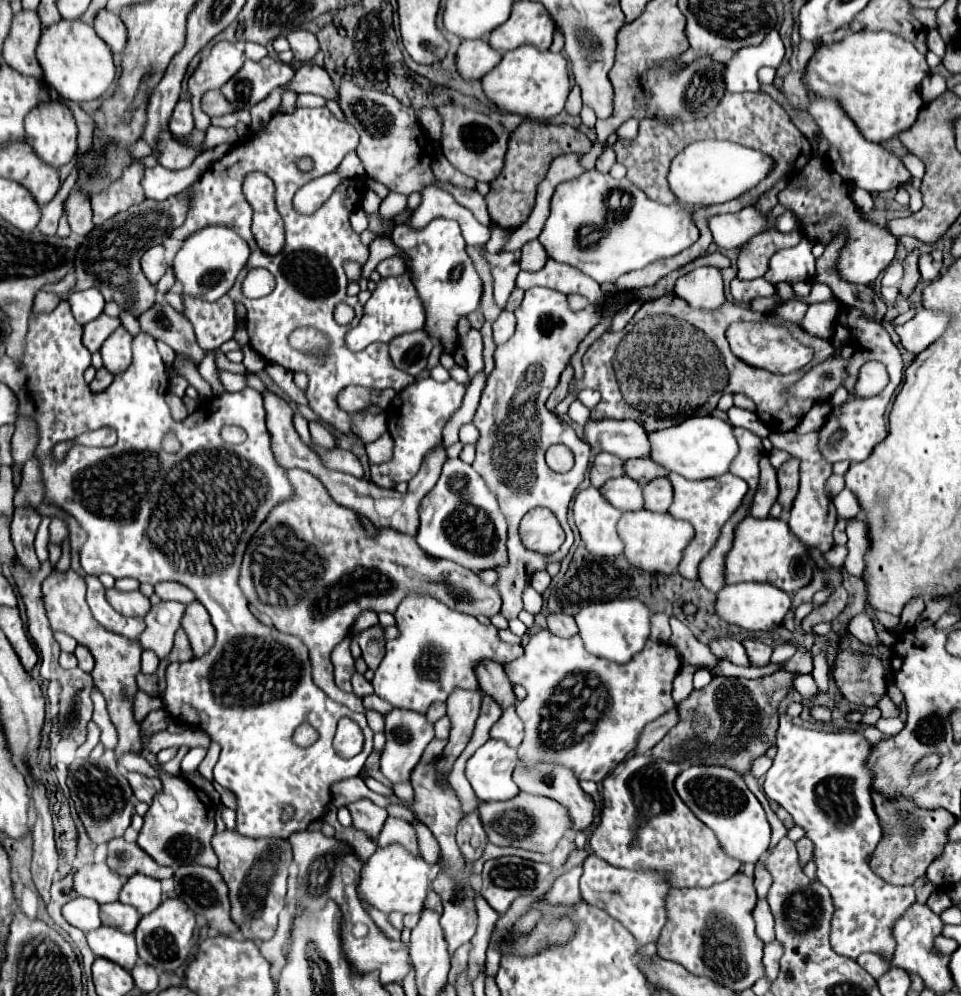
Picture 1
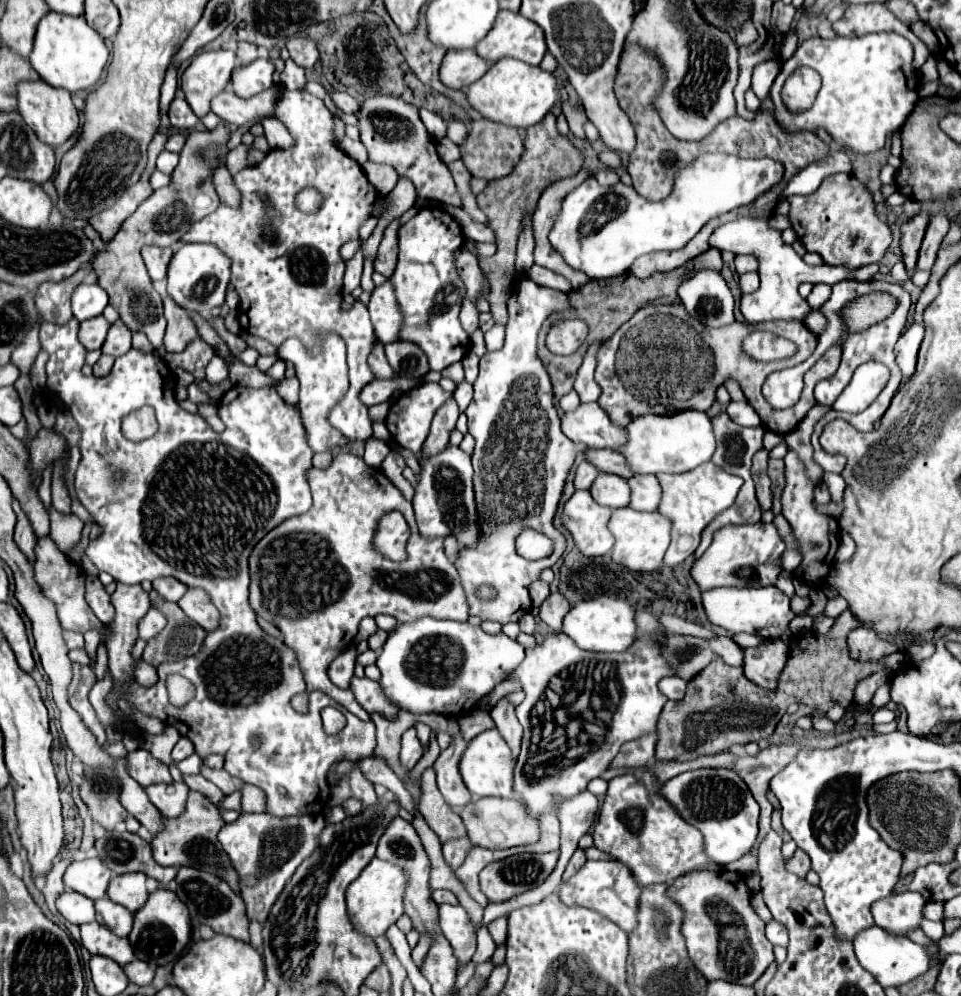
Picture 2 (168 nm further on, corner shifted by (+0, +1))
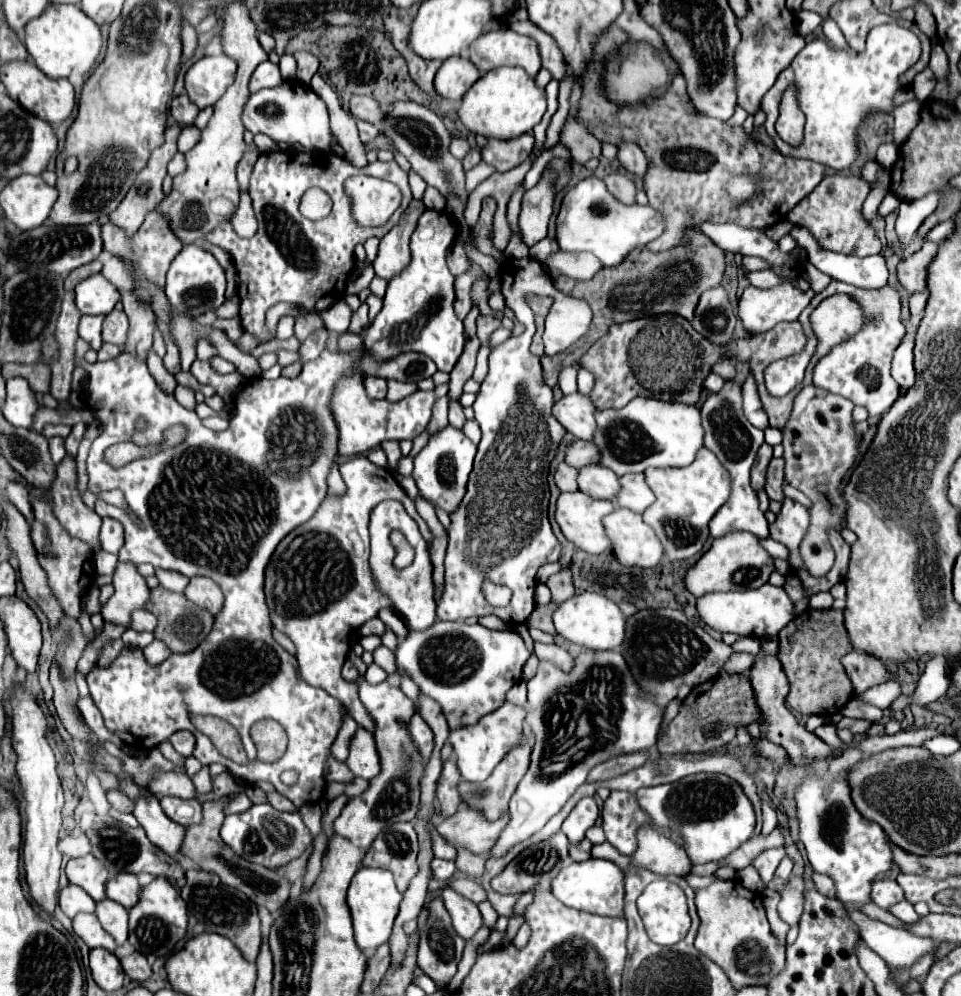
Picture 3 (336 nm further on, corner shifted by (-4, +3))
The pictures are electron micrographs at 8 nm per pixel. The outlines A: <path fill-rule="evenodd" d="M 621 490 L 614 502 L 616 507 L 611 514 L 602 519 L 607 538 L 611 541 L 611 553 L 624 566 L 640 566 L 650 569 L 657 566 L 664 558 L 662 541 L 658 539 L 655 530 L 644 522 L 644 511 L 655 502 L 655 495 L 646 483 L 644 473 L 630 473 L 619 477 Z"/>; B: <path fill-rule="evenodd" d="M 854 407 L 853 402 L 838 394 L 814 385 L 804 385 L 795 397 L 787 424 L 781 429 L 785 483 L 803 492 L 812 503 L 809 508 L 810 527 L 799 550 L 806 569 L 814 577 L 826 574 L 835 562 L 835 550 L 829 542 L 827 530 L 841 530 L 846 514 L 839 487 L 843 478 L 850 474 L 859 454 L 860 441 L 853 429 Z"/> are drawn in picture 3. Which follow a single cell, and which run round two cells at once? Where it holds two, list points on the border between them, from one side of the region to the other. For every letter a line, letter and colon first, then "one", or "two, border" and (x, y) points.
A: two, border (616, 506), (626, 507), (642, 513)
B: one

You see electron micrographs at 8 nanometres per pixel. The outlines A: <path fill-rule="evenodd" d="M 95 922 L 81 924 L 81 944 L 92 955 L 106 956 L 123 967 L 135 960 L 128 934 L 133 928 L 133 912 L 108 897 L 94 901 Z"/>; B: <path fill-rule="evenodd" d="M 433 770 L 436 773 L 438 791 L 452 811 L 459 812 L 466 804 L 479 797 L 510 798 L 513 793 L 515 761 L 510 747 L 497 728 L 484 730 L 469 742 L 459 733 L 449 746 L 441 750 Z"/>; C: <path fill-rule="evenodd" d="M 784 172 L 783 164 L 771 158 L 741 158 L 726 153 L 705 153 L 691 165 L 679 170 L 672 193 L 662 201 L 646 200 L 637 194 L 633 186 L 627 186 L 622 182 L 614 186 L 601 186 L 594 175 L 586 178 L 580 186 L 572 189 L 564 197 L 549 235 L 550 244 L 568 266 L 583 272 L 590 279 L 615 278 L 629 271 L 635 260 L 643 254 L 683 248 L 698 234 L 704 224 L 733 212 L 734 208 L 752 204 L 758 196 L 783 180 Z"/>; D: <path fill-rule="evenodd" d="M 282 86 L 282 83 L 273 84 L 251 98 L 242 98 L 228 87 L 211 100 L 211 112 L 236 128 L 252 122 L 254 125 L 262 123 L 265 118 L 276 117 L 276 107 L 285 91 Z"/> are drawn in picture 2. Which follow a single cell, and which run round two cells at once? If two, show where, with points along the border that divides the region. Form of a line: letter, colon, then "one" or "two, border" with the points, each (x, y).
A: two, border (95, 921), (107, 927), (116, 935), (126, 937)
B: two, border (468, 742), (461, 753), (458, 768), (463, 784), (474, 797)
C: one
D: one

